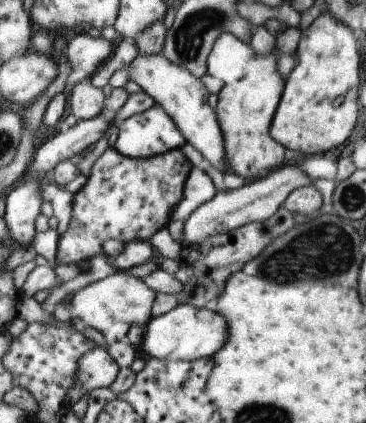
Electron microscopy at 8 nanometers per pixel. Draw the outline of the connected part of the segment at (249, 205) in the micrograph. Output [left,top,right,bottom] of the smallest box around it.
[183,165,313,246]

